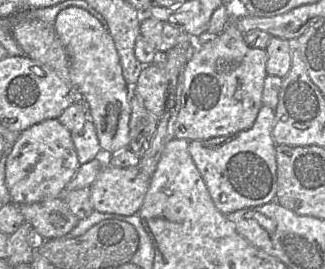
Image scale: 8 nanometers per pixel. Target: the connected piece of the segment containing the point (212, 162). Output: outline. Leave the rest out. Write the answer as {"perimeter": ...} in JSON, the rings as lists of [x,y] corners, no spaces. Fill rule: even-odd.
{"perimeter":[[[262,106],[253,126],[231,136],[220,136],[206,140],[189,141],[189,153],[199,170],[215,207],[224,215],[244,208],[258,207],[275,200],[277,191],[276,144],[273,140],[275,111]],[[221,194],[227,196],[226,202],[220,201]]]}

